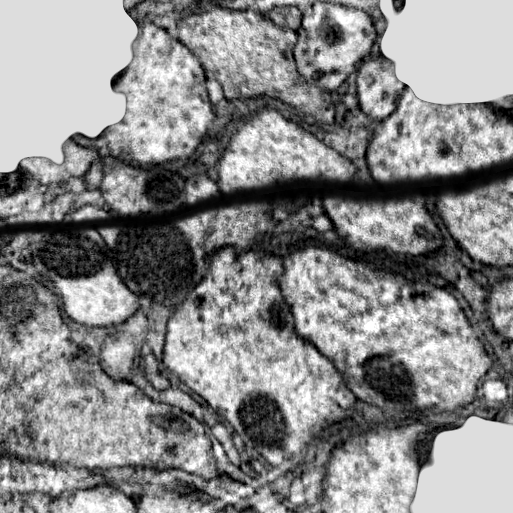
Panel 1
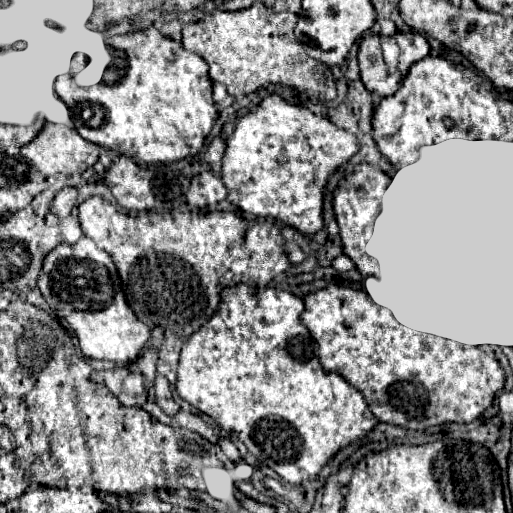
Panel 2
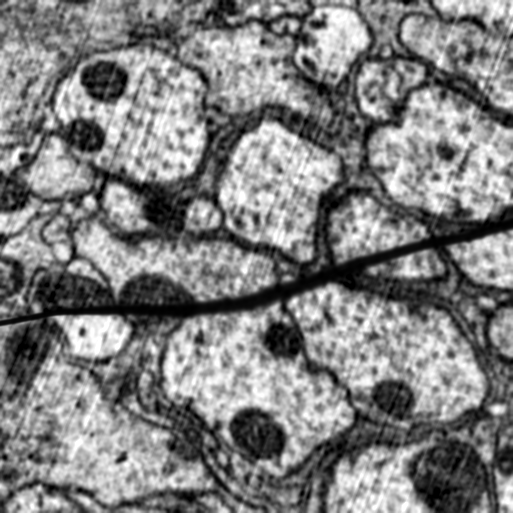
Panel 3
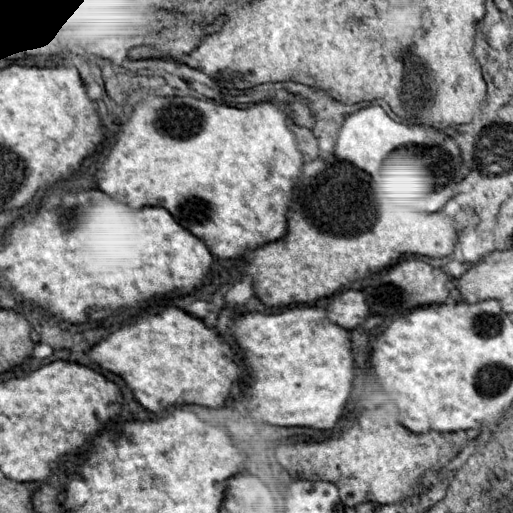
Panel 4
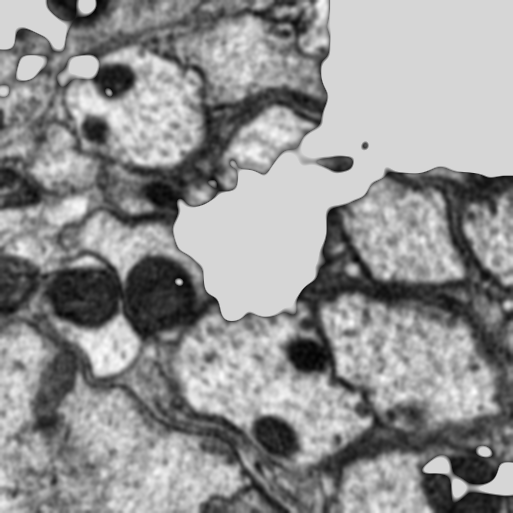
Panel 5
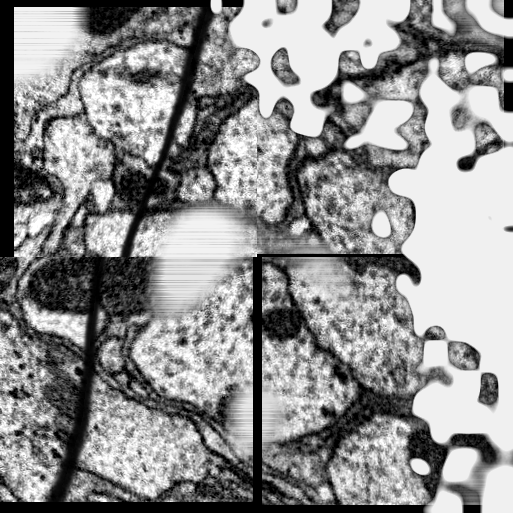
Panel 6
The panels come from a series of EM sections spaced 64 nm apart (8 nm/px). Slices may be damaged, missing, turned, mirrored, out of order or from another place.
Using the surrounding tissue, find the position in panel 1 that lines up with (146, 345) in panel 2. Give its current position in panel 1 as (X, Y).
(131, 312)

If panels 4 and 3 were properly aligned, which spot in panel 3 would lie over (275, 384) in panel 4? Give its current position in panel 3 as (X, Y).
(299, 182)

